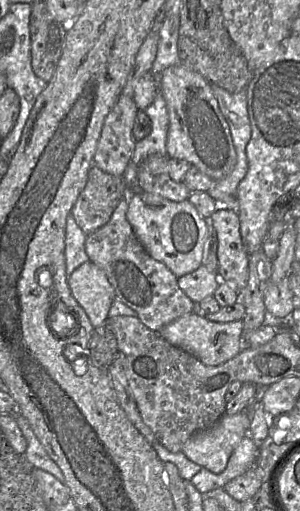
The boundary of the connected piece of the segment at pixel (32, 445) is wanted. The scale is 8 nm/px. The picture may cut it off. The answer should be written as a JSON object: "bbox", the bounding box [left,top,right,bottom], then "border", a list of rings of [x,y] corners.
{"bbox":[16,413,65,483],"border":[[[16,413],[18,426],[23,432],[27,440],[27,448],[25,459],[36,469],[42,469],[55,476],[58,480],[65,483],[65,478],[62,470],[57,463],[49,456],[44,446],[41,444],[34,431],[32,430],[28,420],[19,413]]]}

